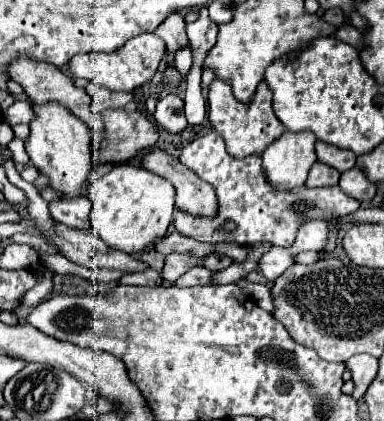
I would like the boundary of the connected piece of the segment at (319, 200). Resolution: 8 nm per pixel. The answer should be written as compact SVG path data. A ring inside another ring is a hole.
M208 132L210 136L200 136L188 146L184 146L180 162L188 166L198 178L212 184L220 202L220 212L216 218L194 218L184 212L178 212L174 218L174 226L184 236L196 238L200 242L236 242L242 246L252 246L256 242L272 242L274 246L292 246L298 228L310 218L332 220L338 216L352 214L360 208L360 202L350 198L340 190L340 186L328 188L294 188L288 192L270 190L262 166L260 154L252 154L248 158L236 160L226 152L224 138L218 132ZM226 222L234 222L234 230L224 230Z

